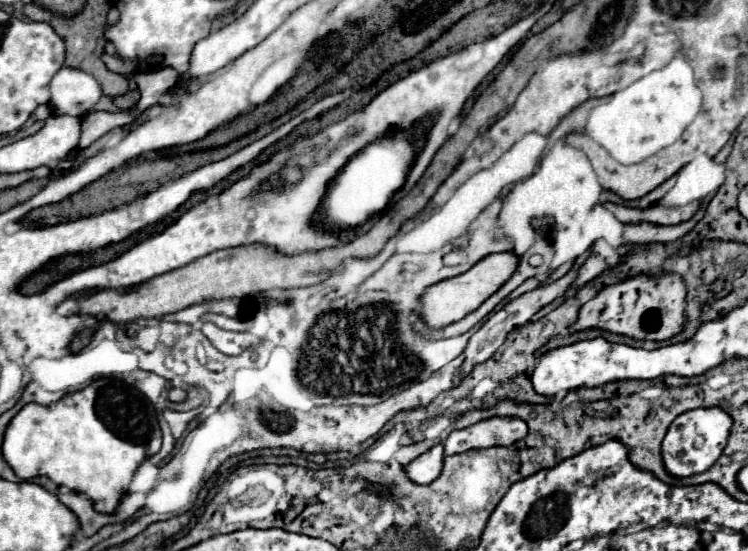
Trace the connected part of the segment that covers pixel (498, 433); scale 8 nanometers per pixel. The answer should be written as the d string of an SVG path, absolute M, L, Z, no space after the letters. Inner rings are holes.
M490 417L470 425L466 429L456 429L444 441L446 455L464 453L470 449L486 449L494 445L512 445L528 435L528 425L520 417Z

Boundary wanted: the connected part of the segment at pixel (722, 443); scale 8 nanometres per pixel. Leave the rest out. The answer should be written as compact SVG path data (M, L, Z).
M700 407L678 415L662 441L662 457L668 473L676 477L688 477L710 469L712 463L722 455L722 449L726 447L730 427L732 417L720 407Z

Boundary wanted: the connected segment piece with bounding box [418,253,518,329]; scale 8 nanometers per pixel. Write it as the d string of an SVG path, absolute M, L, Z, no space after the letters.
M492 253L492 255L486 255L484 259L480 259L466 273L444 279L436 285L430 285L420 297L420 305L418 305L420 319L424 321L424 325L428 325L432 329L442 329L450 323L464 319L468 313L476 311L492 293L496 293L510 279L510 275L516 271L516 267L518 267L518 257L514 253Z

